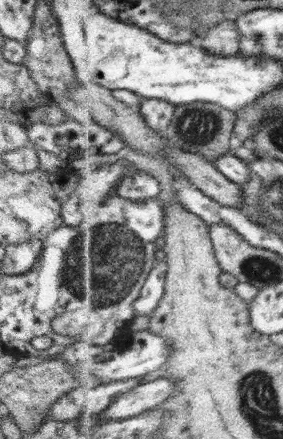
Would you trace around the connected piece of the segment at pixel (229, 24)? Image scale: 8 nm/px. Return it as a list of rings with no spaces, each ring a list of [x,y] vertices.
[[[225,21],[212,26],[203,36],[201,47],[220,56],[239,54],[242,48],[242,34],[235,21]]]

